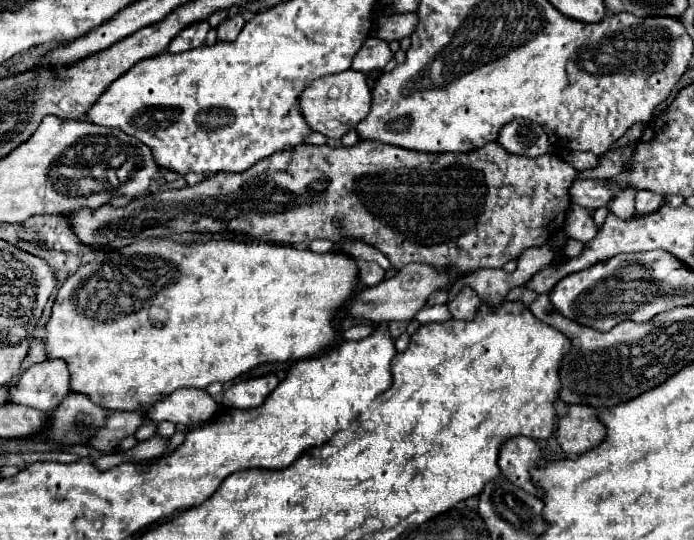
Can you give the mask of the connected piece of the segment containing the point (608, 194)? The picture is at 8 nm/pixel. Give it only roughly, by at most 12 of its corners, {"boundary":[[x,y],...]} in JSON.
{"boundary":[[579,179],[571,201],[591,211],[607,205],[613,191],[599,179]]}

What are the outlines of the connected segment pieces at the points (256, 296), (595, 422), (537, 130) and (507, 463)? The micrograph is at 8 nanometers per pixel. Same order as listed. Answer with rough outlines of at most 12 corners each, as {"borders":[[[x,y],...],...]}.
{"borders":[[[171,239],[59,287],[111,411],[323,353],[351,257]],[[569,405],[555,439],[573,457],[597,447],[605,427],[587,405]],[[513,119],[497,143],[509,153],[539,157],[549,153],[543,127]],[[529,437],[501,443],[499,469],[519,489],[541,495],[529,469],[541,451]]]}

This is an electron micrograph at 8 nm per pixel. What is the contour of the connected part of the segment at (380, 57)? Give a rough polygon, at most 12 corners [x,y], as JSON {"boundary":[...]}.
{"boundary":[[377,37],[355,53],[351,69],[383,71],[393,53]]}

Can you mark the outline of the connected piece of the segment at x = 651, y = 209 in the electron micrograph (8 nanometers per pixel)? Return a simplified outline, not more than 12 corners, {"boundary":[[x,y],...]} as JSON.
{"boundary":[[639,191],[635,213],[649,215],[664,205],[664,197],[651,191]]}

